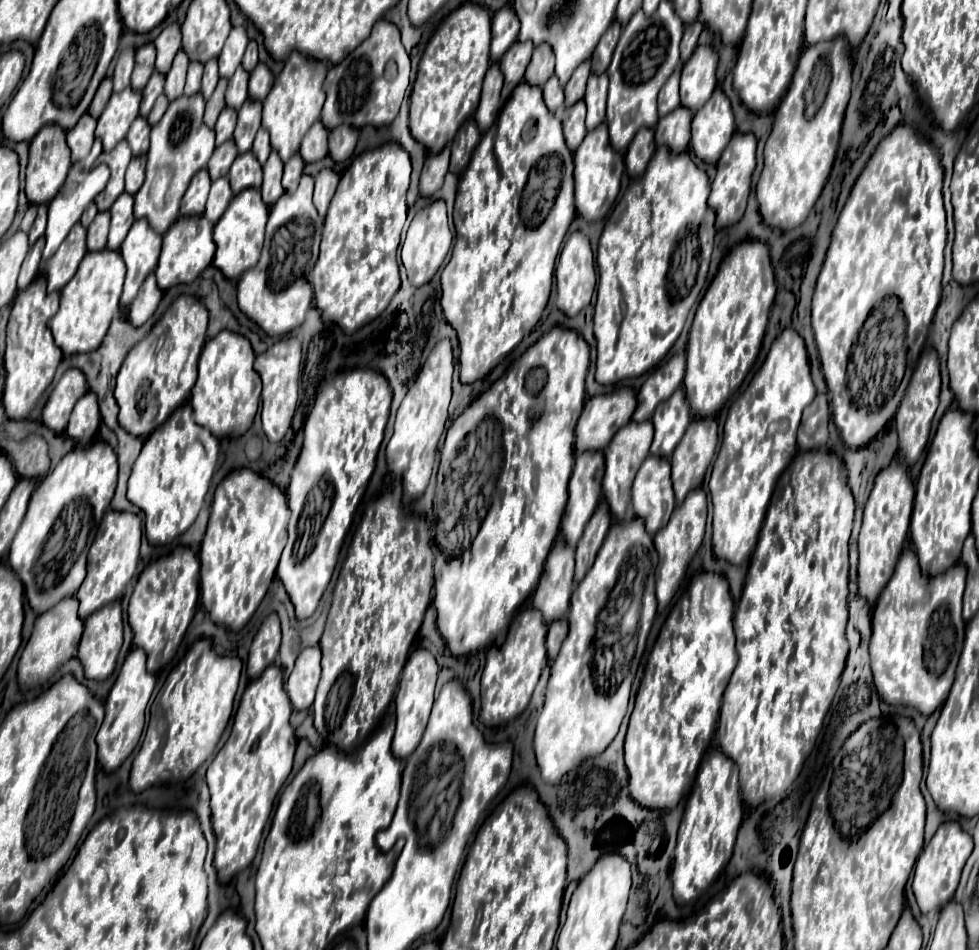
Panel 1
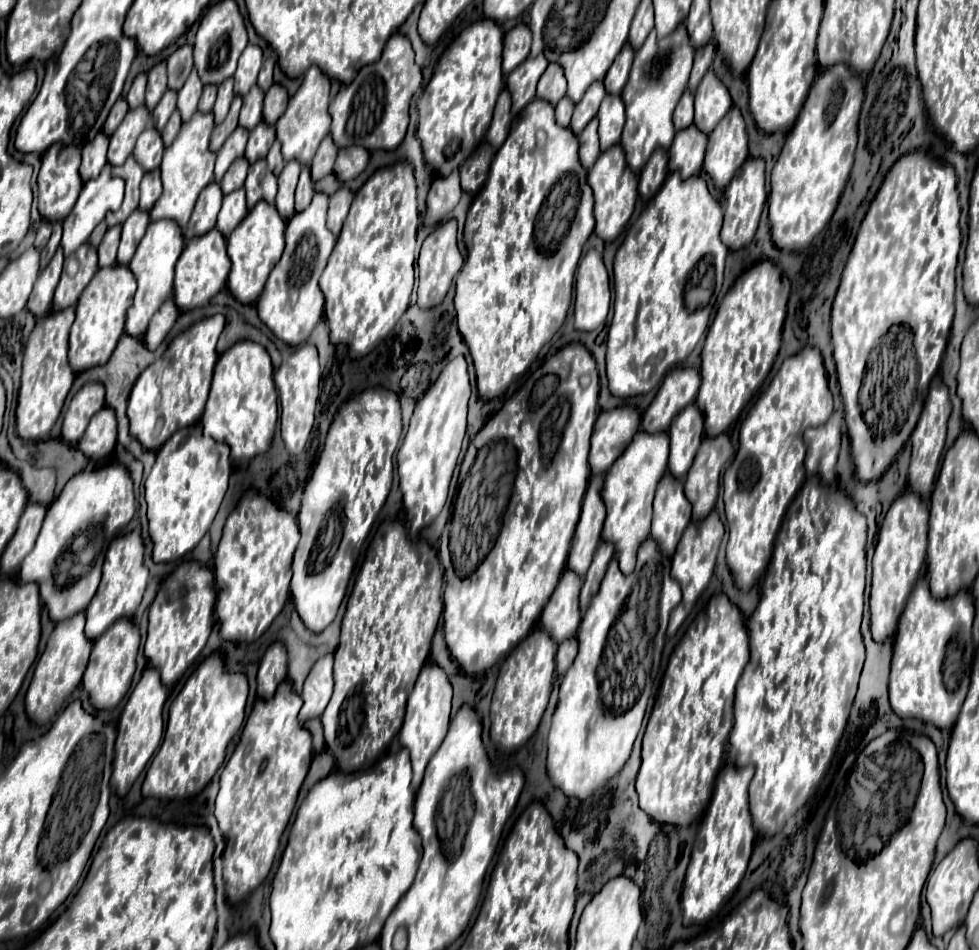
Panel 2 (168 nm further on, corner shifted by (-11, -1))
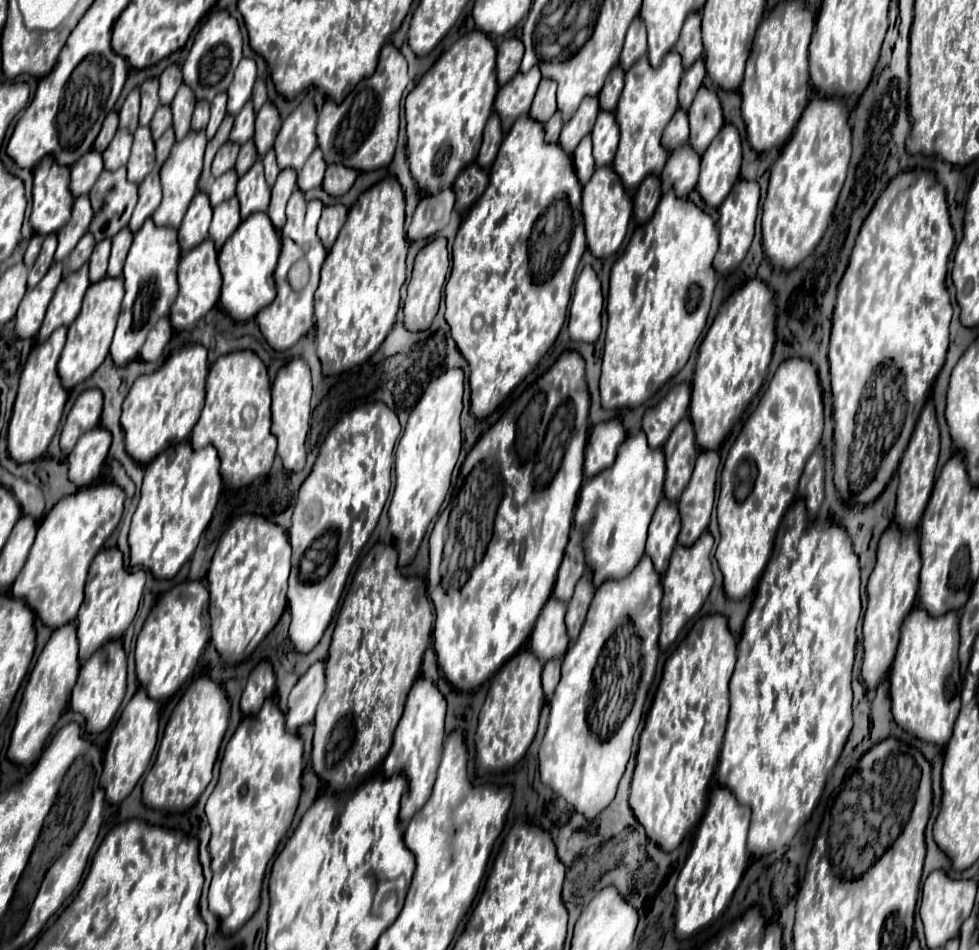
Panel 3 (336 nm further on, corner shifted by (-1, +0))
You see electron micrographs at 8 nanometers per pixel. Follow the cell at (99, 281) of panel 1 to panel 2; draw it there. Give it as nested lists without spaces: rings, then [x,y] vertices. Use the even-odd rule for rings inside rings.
[[[123,265],[99,269],[91,283],[85,287],[77,303],[77,317],[69,337],[69,365],[75,373],[83,373],[91,367],[105,365],[109,361],[119,337],[123,335],[125,313],[133,303],[135,289],[137,283],[133,279],[133,273],[129,271],[129,267]]]

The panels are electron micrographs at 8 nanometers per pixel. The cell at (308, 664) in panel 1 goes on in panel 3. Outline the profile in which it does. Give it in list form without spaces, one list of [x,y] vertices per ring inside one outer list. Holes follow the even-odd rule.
[[[315,662],[293,686],[289,694],[287,730],[297,732],[299,726],[313,722],[315,708],[325,690],[325,662]]]

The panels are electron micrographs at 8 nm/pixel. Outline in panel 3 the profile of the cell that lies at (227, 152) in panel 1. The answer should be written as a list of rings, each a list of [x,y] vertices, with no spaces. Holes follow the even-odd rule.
[[[231,168],[227,170],[227,174],[221,174],[219,178],[215,178],[211,190],[209,190],[209,198],[211,198],[211,206],[217,206],[219,202],[235,196],[235,186],[237,186],[237,172]]]

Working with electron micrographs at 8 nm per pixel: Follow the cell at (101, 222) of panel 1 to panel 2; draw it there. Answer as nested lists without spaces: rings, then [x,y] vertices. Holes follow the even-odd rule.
[[[115,225],[111,227],[101,245],[99,245],[99,267],[113,267],[117,263],[117,247],[119,247],[119,235],[121,235],[121,227]]]

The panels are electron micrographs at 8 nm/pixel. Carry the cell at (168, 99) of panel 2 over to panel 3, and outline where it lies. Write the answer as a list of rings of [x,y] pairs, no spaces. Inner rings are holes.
[[[159,106],[149,128],[153,138],[159,138],[163,134],[163,130],[167,130],[167,126],[171,126],[171,108],[169,106]]]

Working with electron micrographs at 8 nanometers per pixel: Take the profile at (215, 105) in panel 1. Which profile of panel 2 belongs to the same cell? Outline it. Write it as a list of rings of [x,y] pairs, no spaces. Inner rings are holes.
[[[237,95],[237,97],[233,99],[233,103],[231,103],[231,109],[229,109],[227,119],[225,119],[221,125],[217,125],[217,127],[213,129],[213,135],[211,135],[211,151],[217,153],[217,151],[221,149],[221,145],[225,143],[225,139],[237,129],[239,109],[241,109],[241,97]]]

